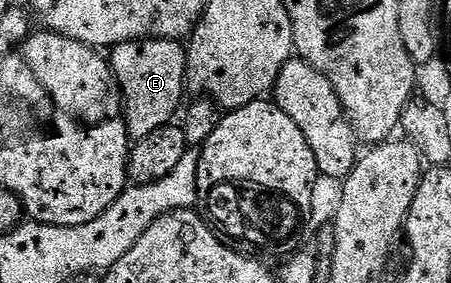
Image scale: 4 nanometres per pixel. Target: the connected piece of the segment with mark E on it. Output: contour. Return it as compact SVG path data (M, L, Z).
M146 38L140 42L124 42L112 47L111 65L117 87L121 90L121 100L125 111L125 123L130 139L136 140L151 136L160 126L168 126L174 121L173 113L181 106L181 97L187 94L187 50L180 41L171 38Z

